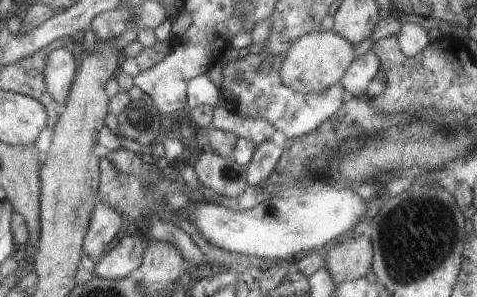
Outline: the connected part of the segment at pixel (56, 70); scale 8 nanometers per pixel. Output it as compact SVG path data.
M58 48L48 56L44 82L48 94L54 98L58 106L68 104L76 74L78 74L78 58L74 58L74 54L68 48Z

